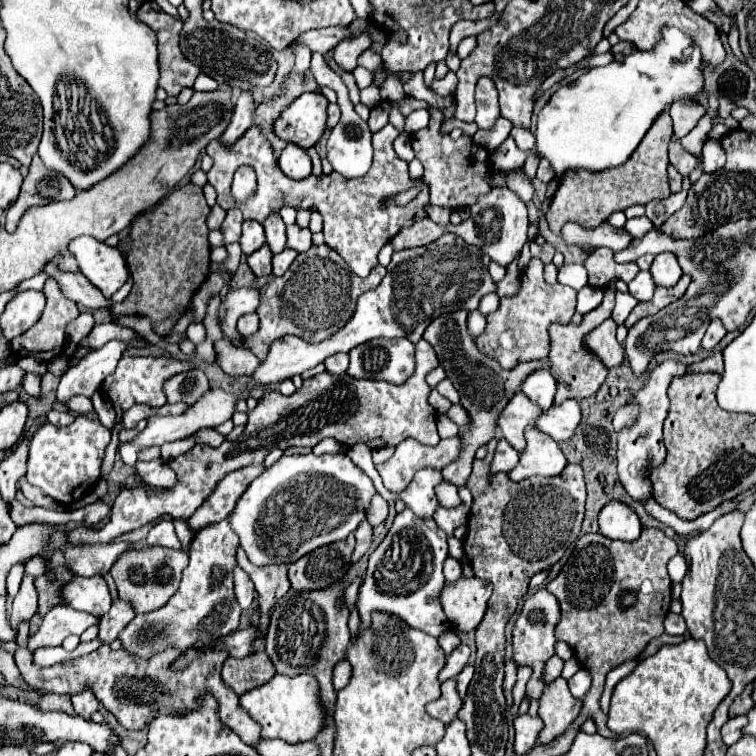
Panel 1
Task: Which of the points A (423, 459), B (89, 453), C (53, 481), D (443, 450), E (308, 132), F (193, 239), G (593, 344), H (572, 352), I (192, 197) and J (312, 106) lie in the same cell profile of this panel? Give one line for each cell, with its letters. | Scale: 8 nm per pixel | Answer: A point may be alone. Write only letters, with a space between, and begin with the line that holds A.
A D
B C
E J
F I
G
H

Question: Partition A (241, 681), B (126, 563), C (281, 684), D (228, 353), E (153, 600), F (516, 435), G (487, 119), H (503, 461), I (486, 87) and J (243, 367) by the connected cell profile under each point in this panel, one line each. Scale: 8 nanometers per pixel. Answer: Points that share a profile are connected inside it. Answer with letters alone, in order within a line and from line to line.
A
B E
C
D J
F
G I
H

